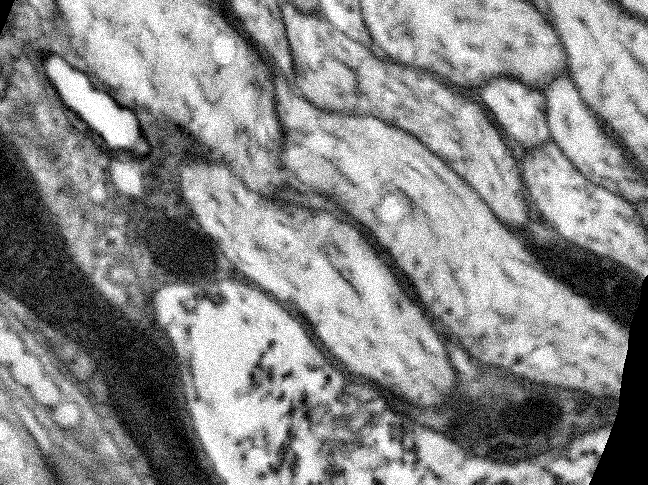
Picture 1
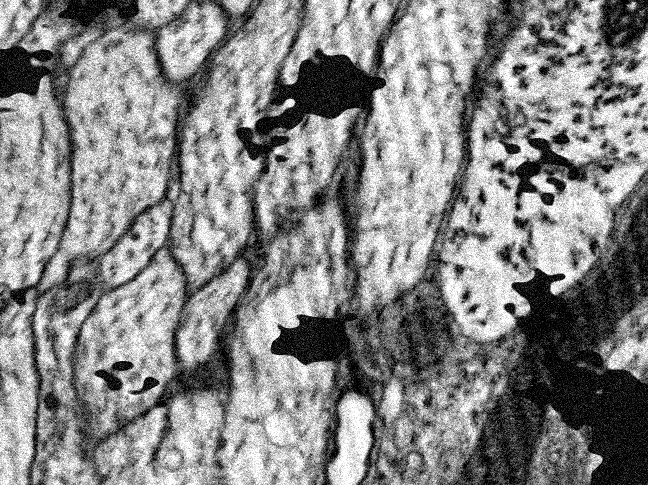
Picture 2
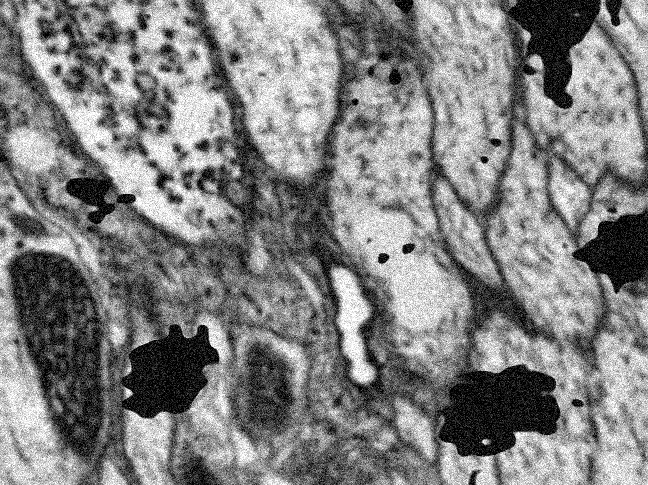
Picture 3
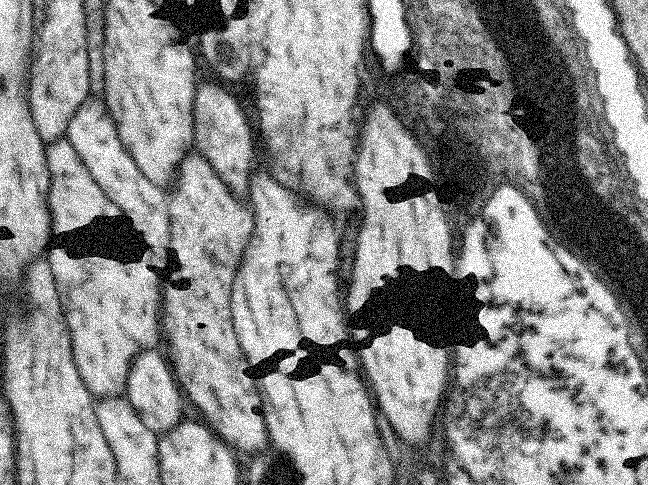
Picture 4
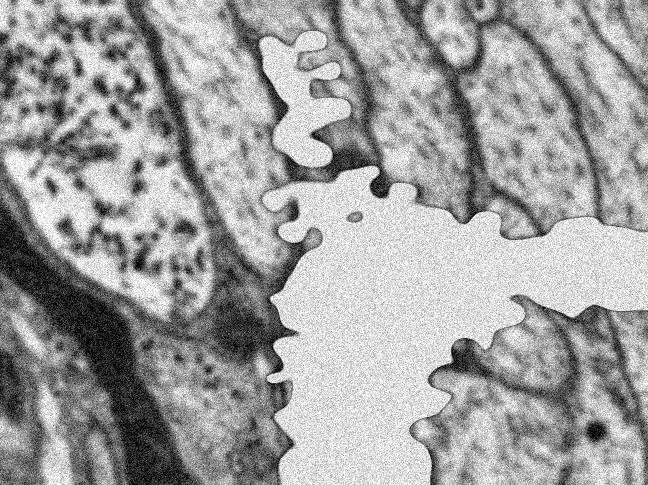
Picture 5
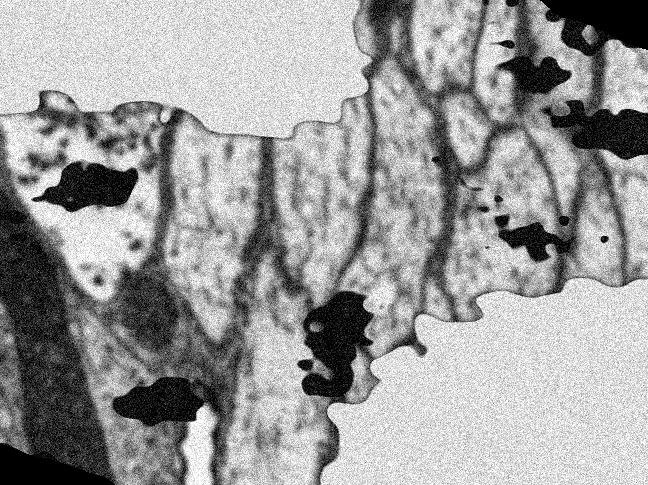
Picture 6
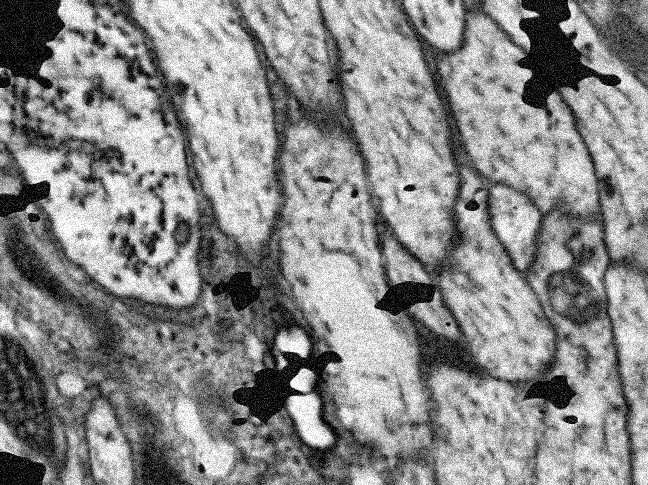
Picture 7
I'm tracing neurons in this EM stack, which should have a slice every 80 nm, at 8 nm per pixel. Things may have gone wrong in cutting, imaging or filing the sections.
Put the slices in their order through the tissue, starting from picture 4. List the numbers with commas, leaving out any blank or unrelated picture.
4, 1, 6, 2, 5, 7, 3

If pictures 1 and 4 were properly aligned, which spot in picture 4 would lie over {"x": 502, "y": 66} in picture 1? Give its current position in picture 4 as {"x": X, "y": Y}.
{"x": 131, "y": 370}

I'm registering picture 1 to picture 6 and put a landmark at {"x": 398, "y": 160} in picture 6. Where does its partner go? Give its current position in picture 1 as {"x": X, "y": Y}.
{"x": 461, "y": 155}

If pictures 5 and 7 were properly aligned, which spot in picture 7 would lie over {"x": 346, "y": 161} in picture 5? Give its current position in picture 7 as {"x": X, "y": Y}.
{"x": 338, "y": 166}

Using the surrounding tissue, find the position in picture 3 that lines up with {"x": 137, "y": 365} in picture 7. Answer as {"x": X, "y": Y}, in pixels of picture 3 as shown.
{"x": 192, "y": 326}

